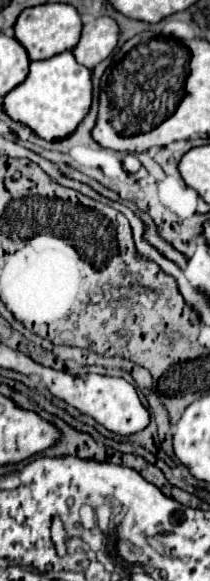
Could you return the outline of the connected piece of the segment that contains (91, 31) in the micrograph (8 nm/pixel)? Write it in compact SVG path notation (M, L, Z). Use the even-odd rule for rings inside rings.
M89 18L83 22L81 40L71 52L79 64L83 64L85 68L93 68L115 50L117 36L119 26L113 18Z

